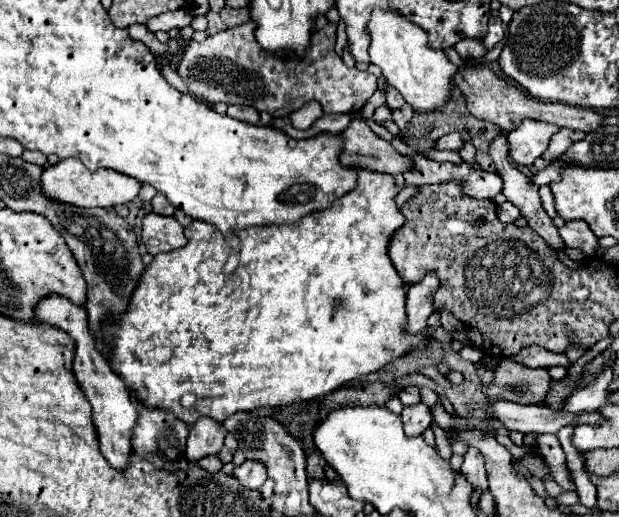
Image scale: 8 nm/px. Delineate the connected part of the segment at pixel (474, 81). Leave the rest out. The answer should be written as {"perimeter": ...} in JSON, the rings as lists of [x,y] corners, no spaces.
{"perimeter":[[[477,64],[477,66],[463,66],[457,70],[457,76],[453,76],[453,84],[461,90],[467,110],[479,118],[479,120],[487,120],[493,122],[495,126],[503,128],[505,132],[517,128],[521,124],[521,120],[531,118],[531,120],[543,120],[543,122],[551,122],[557,124],[559,128],[571,128],[571,130],[581,130],[581,132],[593,132],[597,128],[601,128],[601,120],[603,116],[593,112],[593,110],[583,110],[583,108],[575,108],[569,104],[561,104],[561,102],[541,102],[541,100],[533,100],[529,94],[521,92],[519,88],[515,88],[513,84],[501,80],[499,76],[495,76],[491,72],[489,66],[485,64]]]}

